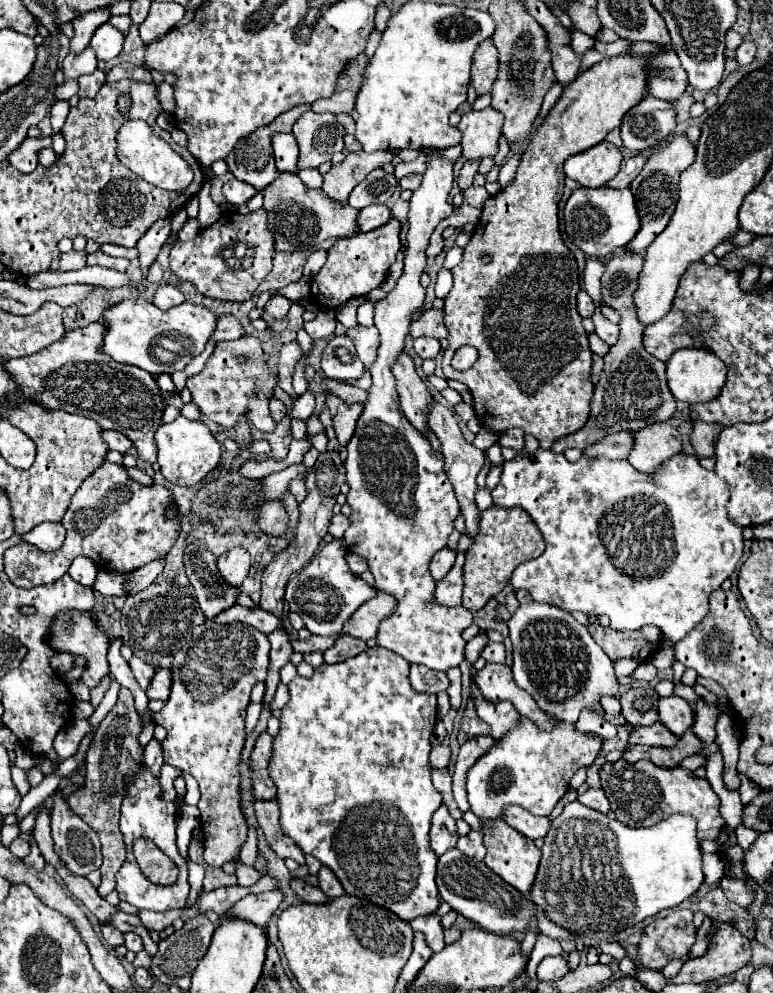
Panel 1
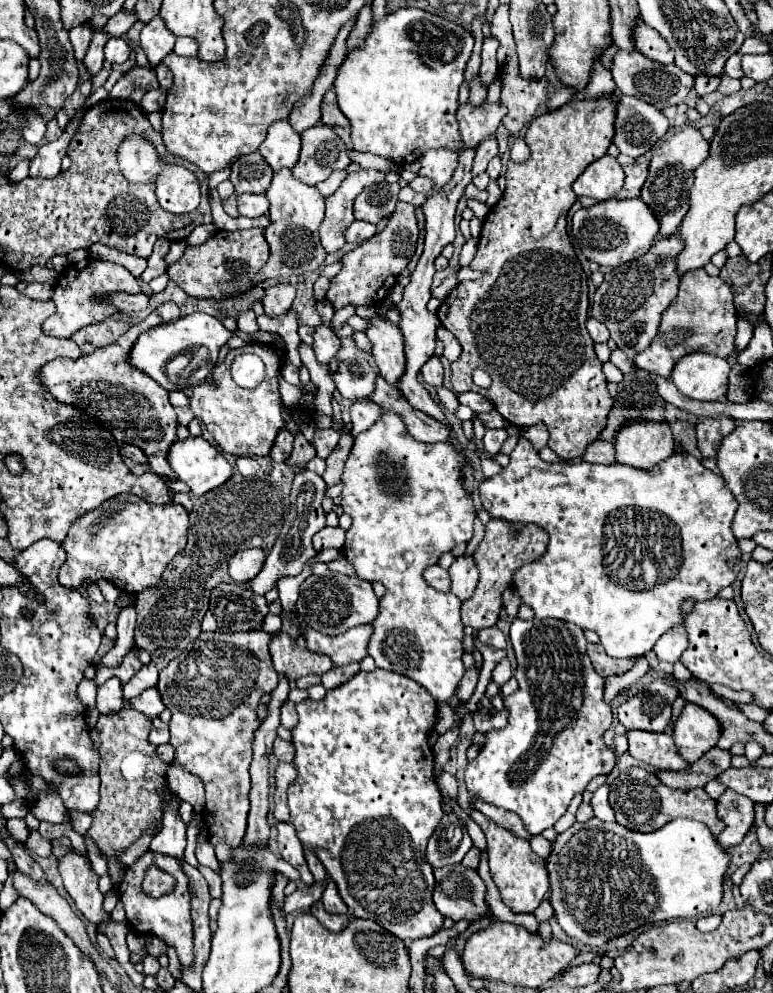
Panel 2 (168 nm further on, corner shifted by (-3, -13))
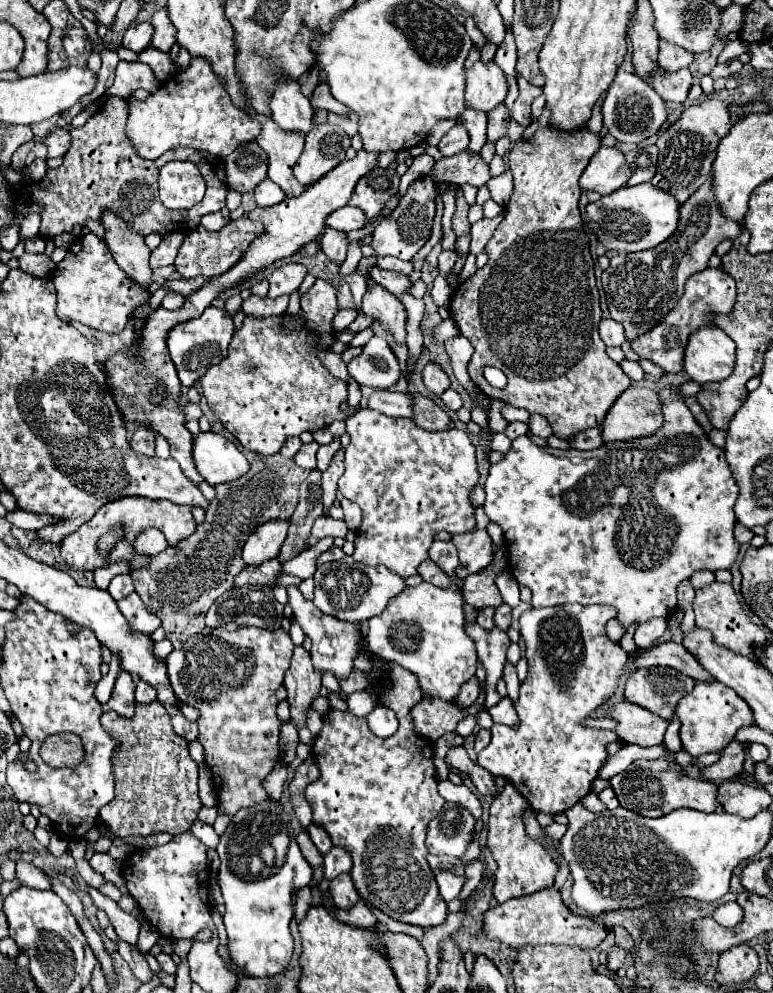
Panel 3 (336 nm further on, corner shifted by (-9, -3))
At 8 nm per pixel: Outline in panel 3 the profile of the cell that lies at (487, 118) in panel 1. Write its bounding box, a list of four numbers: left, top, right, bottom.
[466,46,506,112]

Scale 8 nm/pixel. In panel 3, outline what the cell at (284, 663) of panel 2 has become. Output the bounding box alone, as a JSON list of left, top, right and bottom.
[284,646,322,730]

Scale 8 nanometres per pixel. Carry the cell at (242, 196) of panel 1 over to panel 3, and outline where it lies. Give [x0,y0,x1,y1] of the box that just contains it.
[254,178,286,206]

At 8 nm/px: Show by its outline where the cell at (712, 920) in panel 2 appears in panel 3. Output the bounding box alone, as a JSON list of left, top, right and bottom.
[714,902,744,926]

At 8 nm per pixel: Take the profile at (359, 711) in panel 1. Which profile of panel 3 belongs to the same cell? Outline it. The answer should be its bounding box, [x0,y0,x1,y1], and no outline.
[306,664,448,928]

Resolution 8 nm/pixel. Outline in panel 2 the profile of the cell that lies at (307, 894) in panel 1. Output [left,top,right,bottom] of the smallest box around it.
[310,902,348,932]

